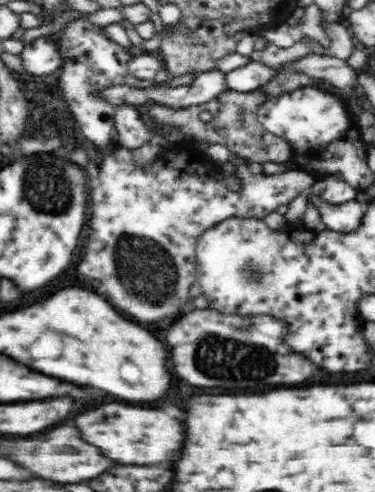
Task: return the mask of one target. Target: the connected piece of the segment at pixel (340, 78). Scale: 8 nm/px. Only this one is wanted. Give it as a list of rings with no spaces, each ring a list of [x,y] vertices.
[[[310,55],[297,59],[294,68],[311,77],[321,78],[333,86],[349,88],[357,82],[357,71],[344,60],[333,56]]]

